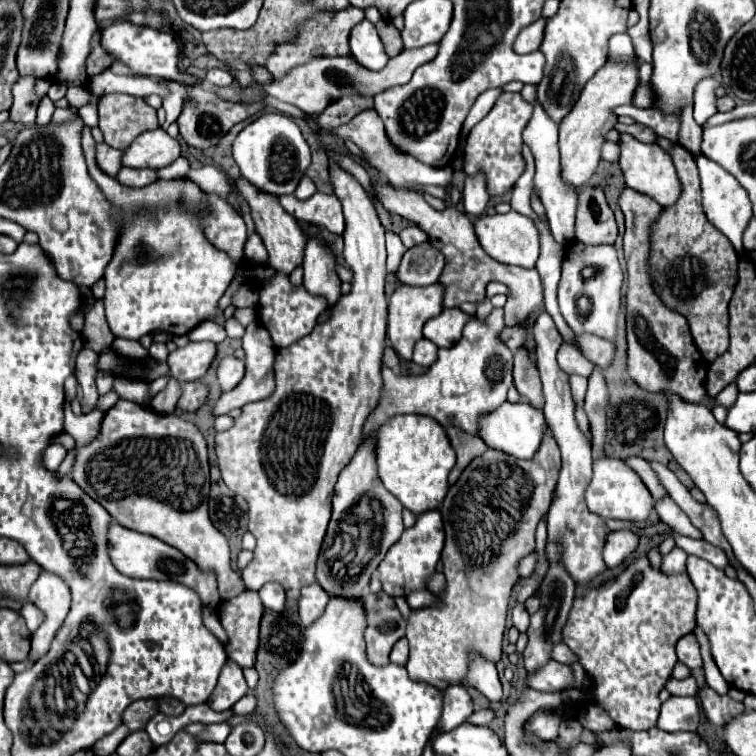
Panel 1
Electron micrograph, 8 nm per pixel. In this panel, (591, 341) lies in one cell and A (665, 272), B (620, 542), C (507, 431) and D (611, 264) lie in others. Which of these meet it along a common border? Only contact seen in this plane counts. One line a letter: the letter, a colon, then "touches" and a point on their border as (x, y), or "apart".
A: apart
B: apart
C: apart
D: touches (596, 336)

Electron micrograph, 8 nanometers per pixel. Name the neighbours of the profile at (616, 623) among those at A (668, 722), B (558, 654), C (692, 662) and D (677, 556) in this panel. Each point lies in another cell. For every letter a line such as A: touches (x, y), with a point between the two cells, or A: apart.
A: touches (659, 714)
B: touches (571, 651)
C: touches (678, 641)
D: touches (670, 573)

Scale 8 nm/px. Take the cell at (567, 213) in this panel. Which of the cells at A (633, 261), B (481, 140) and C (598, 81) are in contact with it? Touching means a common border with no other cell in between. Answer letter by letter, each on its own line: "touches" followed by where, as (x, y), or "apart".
A: apart
B: touches (528, 123)
C: touches (559, 162)

